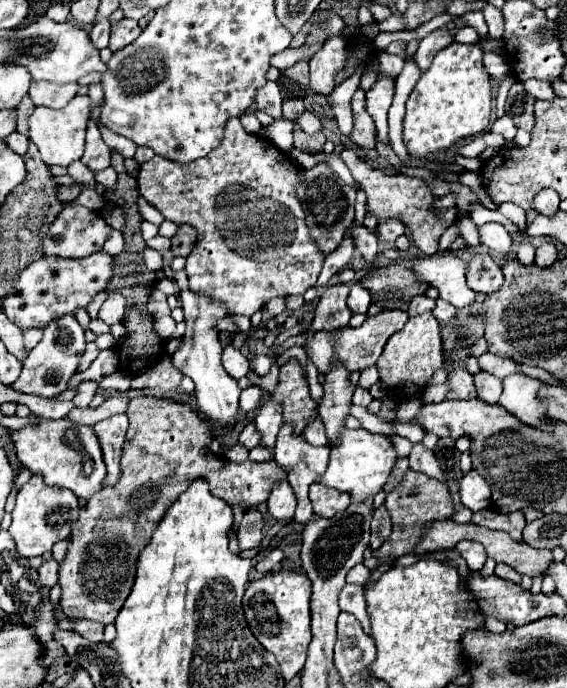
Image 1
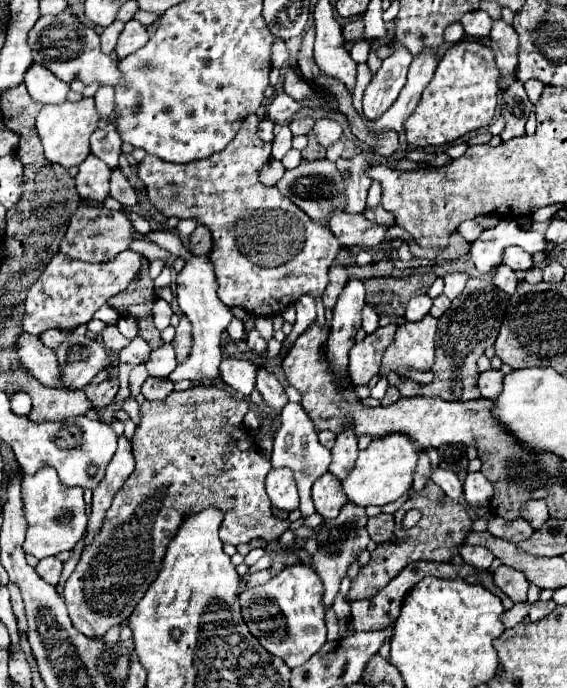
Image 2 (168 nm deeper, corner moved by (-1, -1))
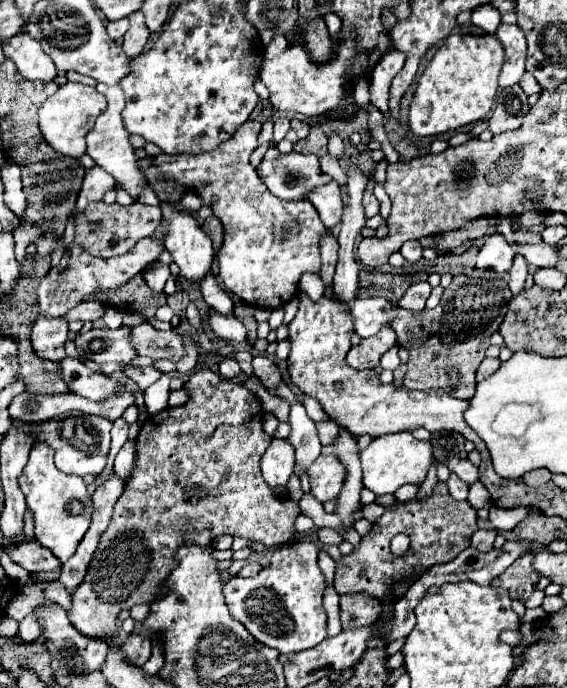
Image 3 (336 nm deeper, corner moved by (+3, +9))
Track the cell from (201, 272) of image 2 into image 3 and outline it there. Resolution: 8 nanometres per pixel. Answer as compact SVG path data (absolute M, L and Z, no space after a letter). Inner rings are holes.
M174 204L162 206L162 222L166 224L164 246L180 266L180 274L200 284L214 262L212 240L190 212L178 210Z

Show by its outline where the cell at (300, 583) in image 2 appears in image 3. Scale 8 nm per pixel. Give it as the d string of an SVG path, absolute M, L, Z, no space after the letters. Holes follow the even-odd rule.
M312 542L282 546L272 554L270 564L256 576L234 576L224 584L230 614L264 646L286 654L308 650L326 638L326 612L322 606L326 582L318 568L318 552L320 548Z

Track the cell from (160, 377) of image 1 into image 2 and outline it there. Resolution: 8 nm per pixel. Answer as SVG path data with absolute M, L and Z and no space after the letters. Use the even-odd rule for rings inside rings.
M148 378L142 386L142 396L146 400L164 400L174 390L174 382L168 378Z

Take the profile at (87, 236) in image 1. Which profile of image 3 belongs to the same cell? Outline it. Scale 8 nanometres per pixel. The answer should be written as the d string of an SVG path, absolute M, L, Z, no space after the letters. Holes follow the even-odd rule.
M92 202L86 212L76 214L76 236L74 242L84 246L90 254L98 258L112 258L126 254L138 240L152 236L160 224L160 208L158 206L146 206L140 202L134 202L130 206L120 204L104 204L104 202Z

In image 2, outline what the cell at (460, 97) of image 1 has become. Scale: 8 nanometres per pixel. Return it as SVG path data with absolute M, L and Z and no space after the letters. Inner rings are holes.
M460 40L450 46L438 62L436 74L426 86L416 110L404 120L406 140L412 146L442 146L462 138L468 132L484 128L494 118L498 68L488 46L474 40Z

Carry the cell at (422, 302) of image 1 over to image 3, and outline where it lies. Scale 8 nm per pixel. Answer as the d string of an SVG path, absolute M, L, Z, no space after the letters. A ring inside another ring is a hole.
M428 282L412 284L412 286L406 290L406 294L402 296L402 300L398 302L398 306L400 306L400 308L406 308L406 310L418 312L418 310L424 308L424 304L426 304L426 300L428 300L428 296L430 296L430 290L432 290L432 288L430 288Z

